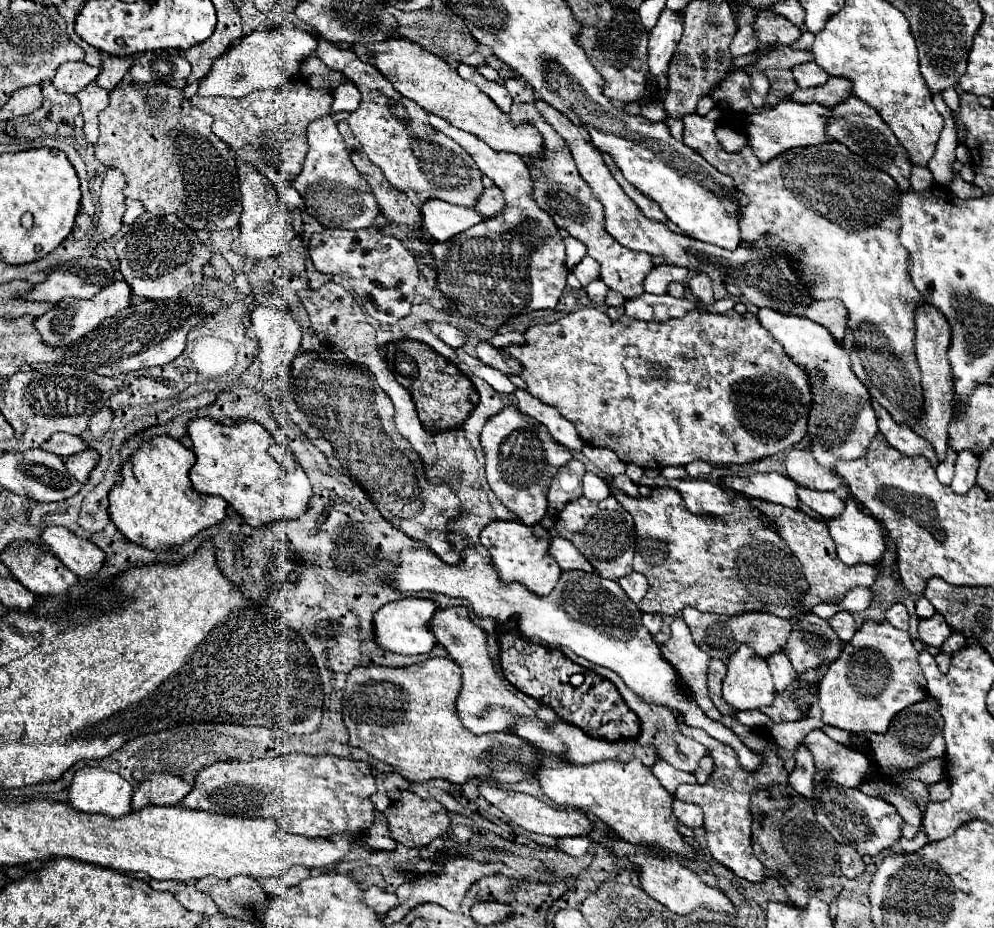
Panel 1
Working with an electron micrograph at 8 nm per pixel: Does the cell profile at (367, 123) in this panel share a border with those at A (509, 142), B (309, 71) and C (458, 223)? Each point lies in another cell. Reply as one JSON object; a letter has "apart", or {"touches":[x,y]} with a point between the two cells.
{"A":{"touches":[388,80]},"B":{"touches":[330,68]},"C":{"touches":[446,202]}}

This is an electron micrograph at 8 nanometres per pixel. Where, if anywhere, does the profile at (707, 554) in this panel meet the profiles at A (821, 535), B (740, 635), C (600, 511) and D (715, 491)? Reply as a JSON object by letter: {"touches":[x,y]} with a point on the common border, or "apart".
{"A":{"touches":[797,559]},"B":{"touches":[735,614]},"C":{"touches":[633,525]},"D":{"touches":[717,515]}}

